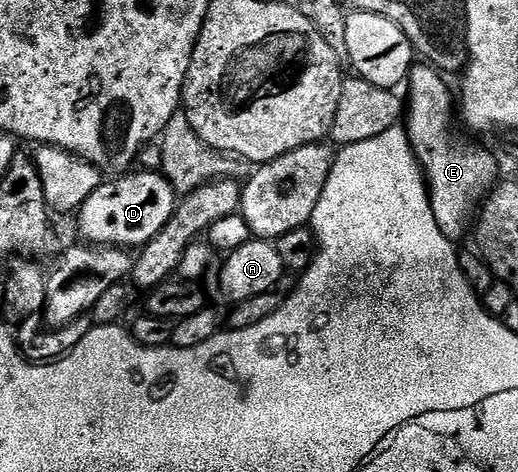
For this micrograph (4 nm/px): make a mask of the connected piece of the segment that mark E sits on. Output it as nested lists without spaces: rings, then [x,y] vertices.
[[[430,64],[411,66],[411,98],[408,96],[405,101],[405,128],[415,158],[423,166],[433,215],[446,237],[459,239],[467,229],[466,221],[470,217],[472,220],[473,214],[500,180],[499,161],[485,146],[451,129],[455,125],[455,117],[457,121],[457,101],[451,98],[446,80],[448,78]]]

